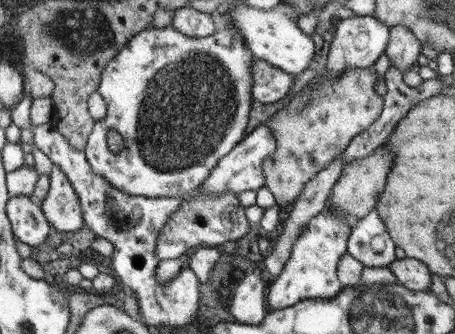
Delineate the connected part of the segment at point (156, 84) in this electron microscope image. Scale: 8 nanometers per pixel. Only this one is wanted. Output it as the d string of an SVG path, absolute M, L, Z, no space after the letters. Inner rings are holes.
M225 19L221 29L215 29L211 35L207 37L191 37L181 33L179 29L175 29L173 25L167 27L147 27L145 31L139 31L125 47L119 49L119 53L105 65L105 69L101 71L101 83L97 85L97 93L101 95L103 103L105 103L105 117L101 121L95 121L95 129L91 131L87 145L85 145L85 157L93 169L93 173L103 175L111 185L115 185L117 189L133 195L133 197L147 197L147 199L179 199L185 197L189 193L195 193L211 175L211 171L217 167L217 163L233 149L237 147L243 135L243 129L247 127L247 119L249 119L249 111L251 111L251 95L253 95L253 61L255 55L253 51L247 47L245 35L241 35L241 31L237 31L237 21L233 19ZM109 133L115 133L109 139Z

